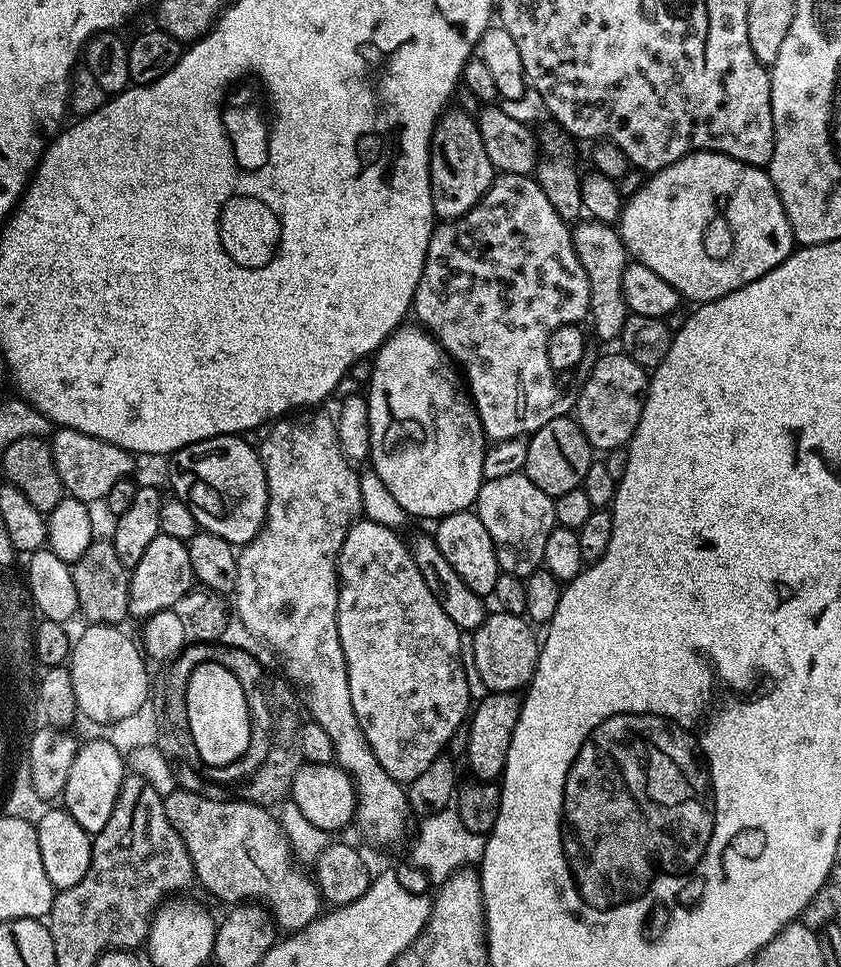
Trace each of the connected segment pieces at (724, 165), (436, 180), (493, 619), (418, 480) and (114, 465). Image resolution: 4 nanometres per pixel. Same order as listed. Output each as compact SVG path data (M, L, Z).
M690 152L678 162L663 168L661 172L651 173L645 180L648 181L633 196L629 195L627 197L624 212L618 221L618 231L620 237L627 244L629 253L639 263L650 266L650 270L654 270L656 274L666 278L666 282L670 282L670 286L674 286L685 301L696 300L692 302L703 302L722 298L726 294L738 290L744 284L749 284L758 278L762 278L762 274L777 268L794 251L794 241L790 230L790 222L786 218L786 210L774 190L772 179L768 177L768 173L763 167L755 164L743 164L740 160L730 158L721 152Z
M447 111L437 121L430 154L432 201L437 217L444 222L453 222L467 215L487 194L494 179L494 169L482 142L479 123L464 112L452 111Z
M503 610L493 611L482 626L474 629L471 633L474 654L470 659L478 665L482 682L486 682L489 692L516 694L531 684L542 647L535 631L537 629L524 616L515 616Z
M408 327L397 328L376 349L372 360L373 376L366 385L372 447L370 468L378 474L378 478L382 478L382 482L386 482L386 490L394 494L398 506L402 506L409 517L425 516L431 522L436 522L441 516L463 512L475 505L478 490L485 481L483 458L486 437L476 405L462 387L448 353L421 327Z
M57 427L55 431L50 436L54 464L58 466L58 478L62 478L62 486L69 497L85 502L100 502L107 498L116 485L125 483L131 477L128 475L132 472L134 456L125 448L90 434L82 434L73 428Z

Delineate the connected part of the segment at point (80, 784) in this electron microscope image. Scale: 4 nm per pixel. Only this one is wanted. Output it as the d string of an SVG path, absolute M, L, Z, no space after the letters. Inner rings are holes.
M92 740L77 749L74 766L70 766L70 774L66 778L66 786L62 793L62 807L69 812L89 834L95 834L110 822L110 814L114 814L114 802L118 802L118 794L126 775L126 760L108 740Z

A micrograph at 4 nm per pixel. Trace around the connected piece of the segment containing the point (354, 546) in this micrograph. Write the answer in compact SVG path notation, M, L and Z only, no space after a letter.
M357 519L348 525L344 541L336 553L338 594L338 638L348 667L350 702L374 750L382 770L390 778L411 782L445 751L454 730L470 716L464 660L460 654L461 629L438 606L430 594L426 578L412 557L411 547L400 541L401 533L373 520Z

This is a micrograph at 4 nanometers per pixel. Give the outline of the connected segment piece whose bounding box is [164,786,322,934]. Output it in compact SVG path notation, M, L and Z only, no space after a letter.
M183 786L169 791L167 795L164 796L164 809L166 810L166 818L170 818L170 826L174 826L174 830L178 830L178 834L190 854L195 879L199 881L199 883L200 880L204 883L204 888L210 895L217 896L220 900L225 900L228 906L240 906L245 902L259 902L270 913L275 927L277 929L285 928L283 931L288 934L297 932L300 928L305 928L312 920L317 919L317 917L321 915L322 907L320 908L320 904L322 905L322 897L320 894L320 886L309 873L307 876L307 874L296 865L297 857L294 855L292 843L288 840L283 830L280 829L279 819L277 819L269 809L259 808L258 805L250 804L243 798L237 798L237 800L215 800L212 796L203 796L200 792L191 792L190 789L183 788Z

